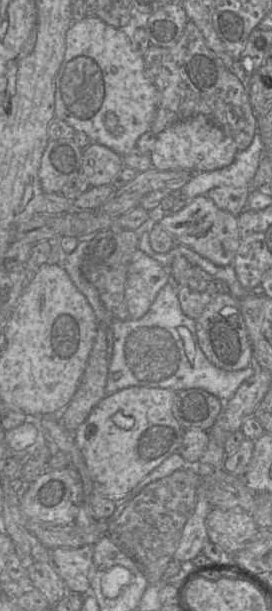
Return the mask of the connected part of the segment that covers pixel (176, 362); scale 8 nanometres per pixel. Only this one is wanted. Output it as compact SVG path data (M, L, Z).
M80 240L76 249L67 254L63 268L75 287L85 296L97 321L113 332L113 352L108 361L106 395L128 387L162 388L173 392L203 389L223 402L236 393L240 385L254 375L256 365L239 371L225 371L215 367L204 355L198 344L195 320L187 317L178 298L178 284L169 275L169 281L160 290L147 313L138 320L117 319L106 310L97 289L82 275L80 266L89 240Z

